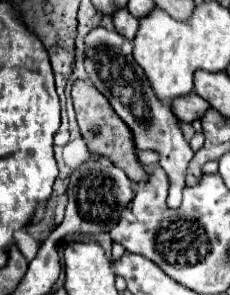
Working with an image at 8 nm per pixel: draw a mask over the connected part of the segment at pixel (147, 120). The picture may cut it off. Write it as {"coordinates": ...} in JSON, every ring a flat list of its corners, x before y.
{"coordinates":[[96,26,86,34,84,44,86,44,84,66,86,66,90,82,96,86,96,90,100,90,108,98,108,102,112,104,112,108,120,116,120,120,124,124,128,124,128,128,132,132,134,148,154,150,160,154,160,166,168,172,168,178,170,178,168,206,170,208,180,206,182,188,186,186,184,172,186,172,186,166,188,166,190,158,194,156,194,152,182,136,180,122,178,122,176,114,172,112,172,106,168,102,162,102,154,94,148,78,144,76,144,70,134,62,132,42,128,38,120,36,116,30,106,30,102,26]]}

